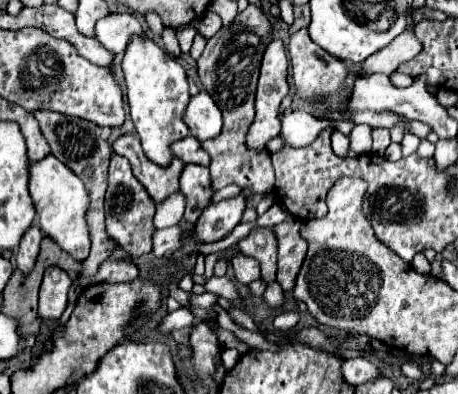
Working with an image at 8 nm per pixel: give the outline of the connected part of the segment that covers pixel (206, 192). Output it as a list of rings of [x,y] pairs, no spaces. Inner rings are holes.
[[[184,164],[180,176],[180,192],[186,196],[184,220],[194,224],[212,198],[208,168],[198,164]]]

